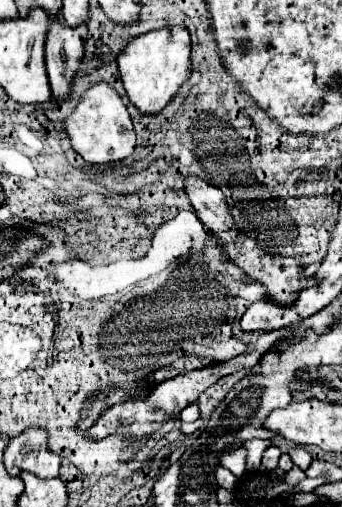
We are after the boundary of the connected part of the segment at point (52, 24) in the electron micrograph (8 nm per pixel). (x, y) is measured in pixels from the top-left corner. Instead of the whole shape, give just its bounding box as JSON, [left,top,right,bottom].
[45,17,87,99]

